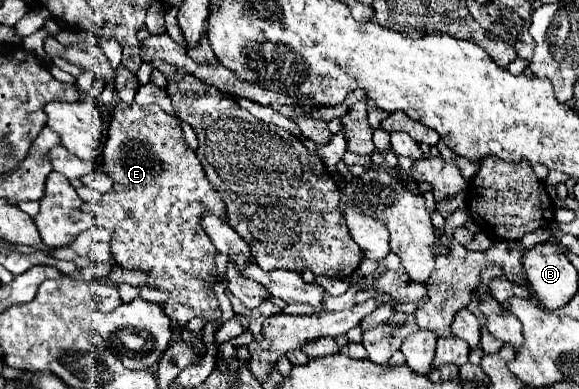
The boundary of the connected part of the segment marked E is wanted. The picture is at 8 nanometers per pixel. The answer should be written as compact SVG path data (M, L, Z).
M119 102L113 110L107 142L103 148L103 172L113 180L113 188L103 194L99 202L85 202L83 210L95 218L95 226L113 230L109 246L115 264L125 270L147 272L147 286L169 294L161 306L163 312L179 326L187 326L187 322L193 318L201 318L205 324L221 320L219 302L213 292L213 284L217 282L217 248L203 232L201 216L203 212L211 212L219 218L225 218L225 202L221 194L209 184L197 154L185 142L179 120L157 106L143 108L135 102Z

